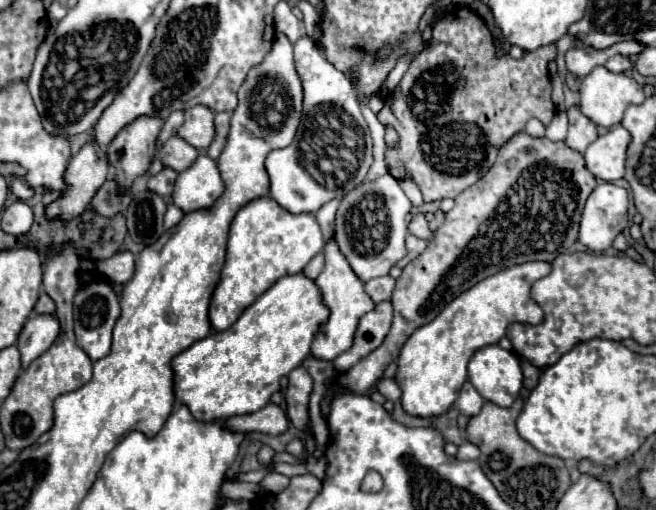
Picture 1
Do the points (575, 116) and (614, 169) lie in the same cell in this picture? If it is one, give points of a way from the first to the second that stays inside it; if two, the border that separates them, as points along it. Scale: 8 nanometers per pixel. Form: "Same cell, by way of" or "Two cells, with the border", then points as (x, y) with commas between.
Two cells, with the border (583, 154), (586, 151), (586, 148), (590, 144), (592, 144), (594, 140), (598, 139), (600, 133)

